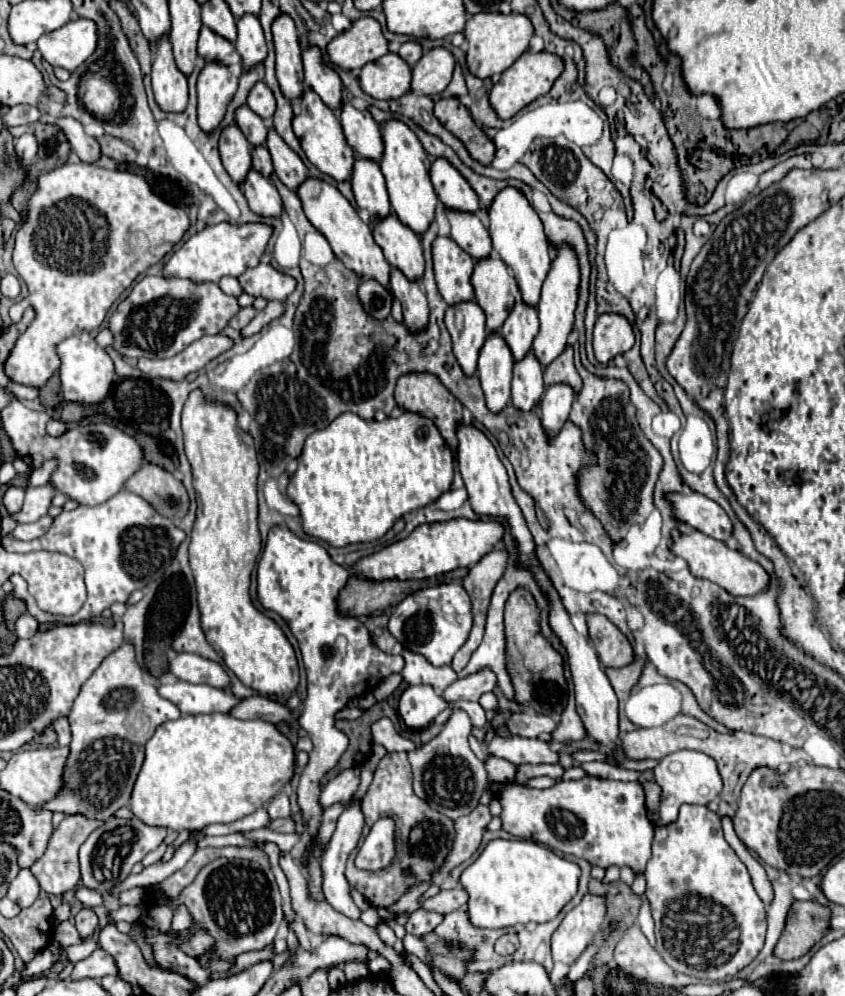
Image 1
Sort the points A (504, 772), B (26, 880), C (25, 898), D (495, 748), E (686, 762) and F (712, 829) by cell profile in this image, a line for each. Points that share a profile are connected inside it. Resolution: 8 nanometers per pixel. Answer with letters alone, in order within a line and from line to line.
A
B C
D
E
F

